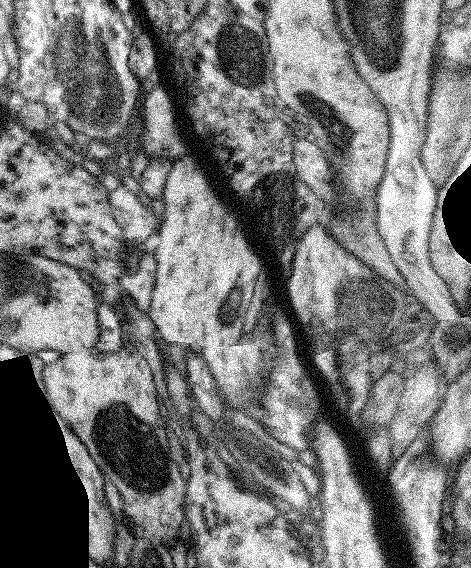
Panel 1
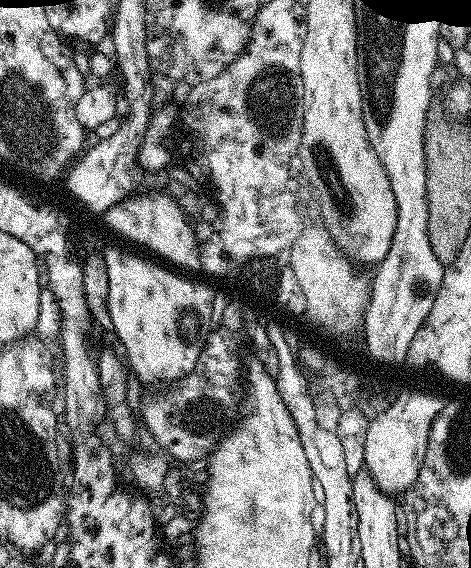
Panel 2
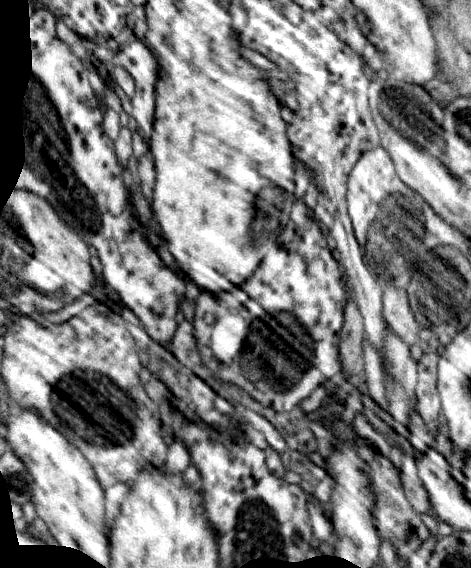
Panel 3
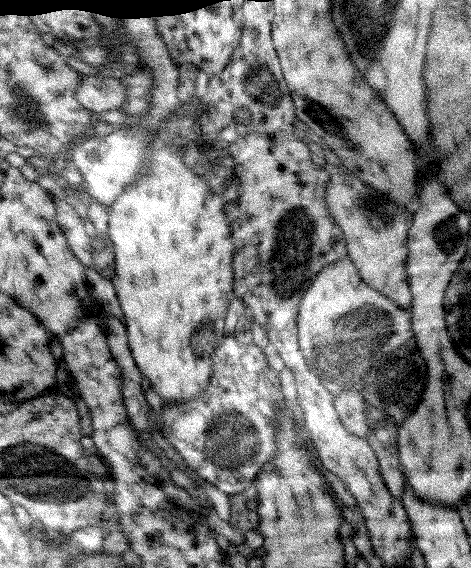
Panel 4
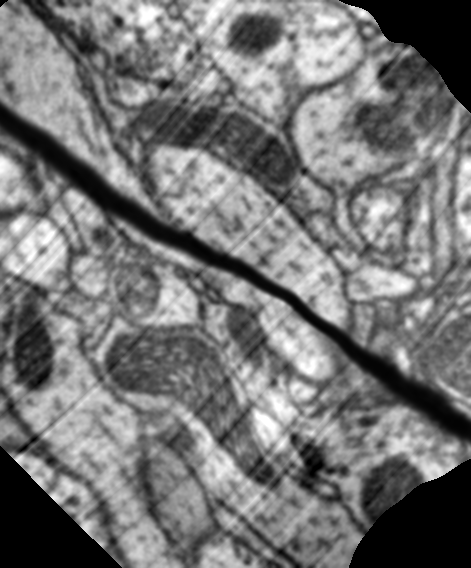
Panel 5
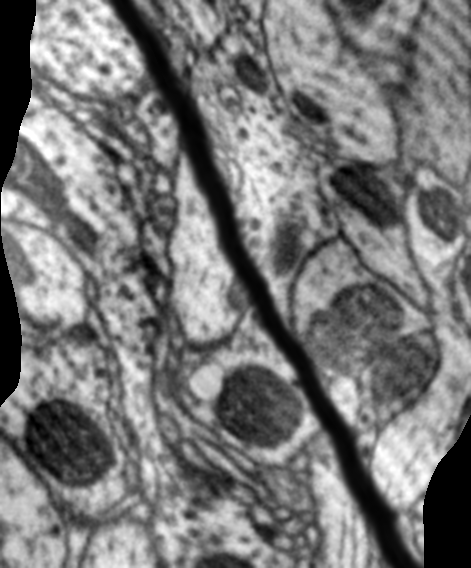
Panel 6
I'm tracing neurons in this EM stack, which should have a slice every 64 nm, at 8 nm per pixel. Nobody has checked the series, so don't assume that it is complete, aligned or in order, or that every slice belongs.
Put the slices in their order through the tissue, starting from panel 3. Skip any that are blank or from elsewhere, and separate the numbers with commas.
3, 6, 4, 2, 1, 5

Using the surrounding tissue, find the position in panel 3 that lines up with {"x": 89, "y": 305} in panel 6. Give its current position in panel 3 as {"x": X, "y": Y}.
{"x": 98, "y": 276}

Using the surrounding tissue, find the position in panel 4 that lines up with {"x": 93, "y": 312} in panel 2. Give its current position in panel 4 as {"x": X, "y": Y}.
{"x": 112, "y": 364}

